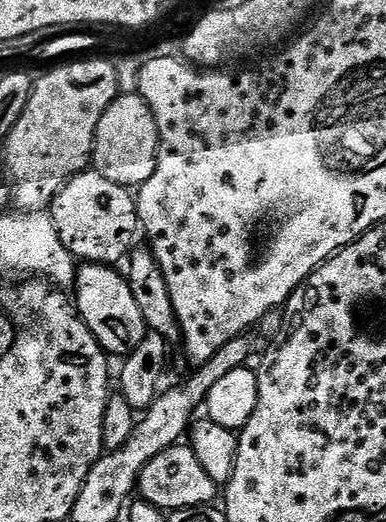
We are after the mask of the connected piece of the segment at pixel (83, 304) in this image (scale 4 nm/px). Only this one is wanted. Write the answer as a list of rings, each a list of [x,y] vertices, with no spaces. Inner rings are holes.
[[[83,262],[74,277],[72,299],[78,316],[84,325],[88,325],[107,356],[128,356],[134,352],[136,345],[140,345],[140,341],[144,341],[148,330],[144,313],[140,313],[140,305],[136,305],[136,297],[132,297],[132,289],[121,270],[104,263]]]

